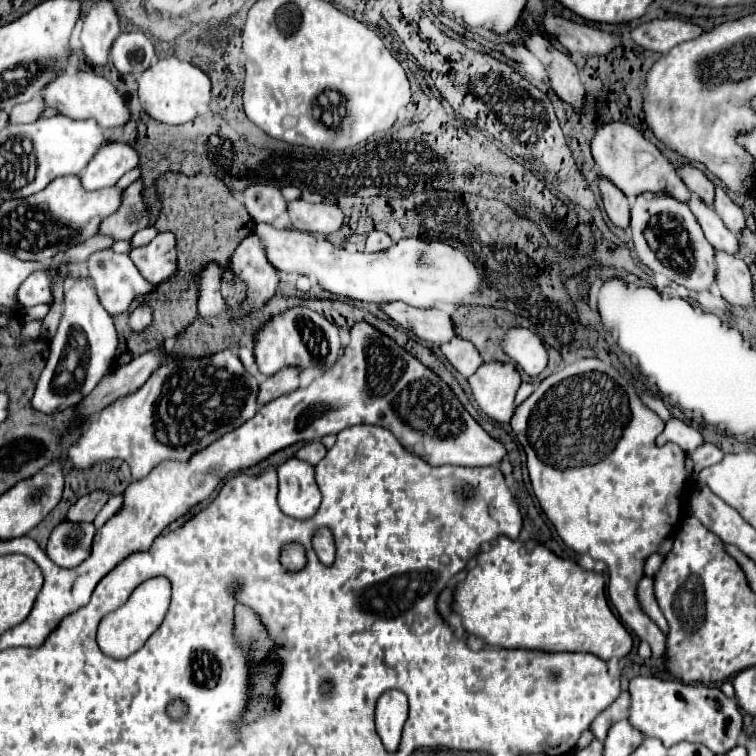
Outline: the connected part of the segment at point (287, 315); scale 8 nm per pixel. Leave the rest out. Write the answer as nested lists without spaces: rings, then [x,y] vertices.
[[[292,308],[292,310],[284,312],[282,316],[272,318],[256,334],[254,356],[258,362],[258,370],[264,376],[272,376],[288,366],[294,366],[300,370],[306,370],[312,366],[330,368],[336,364],[336,360],[340,356],[338,328],[334,324],[330,324],[324,316],[320,316],[308,308]]]

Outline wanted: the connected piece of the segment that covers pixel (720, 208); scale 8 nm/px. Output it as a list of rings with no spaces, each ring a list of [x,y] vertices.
[[[716,186],[716,192],[714,192],[714,210],[716,210],[716,214],[722,218],[722,222],[724,222],[734,234],[738,234],[738,232],[746,226],[742,208],[736,206],[736,204],[732,202],[732,198],[730,198],[730,196],[724,192],[724,188],[720,188],[720,186]]]

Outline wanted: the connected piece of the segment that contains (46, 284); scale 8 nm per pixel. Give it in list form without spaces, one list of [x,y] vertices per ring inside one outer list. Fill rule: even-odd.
[[[34,272],[20,288],[18,288],[18,302],[22,308],[30,308],[36,304],[53,304],[50,288],[50,278],[45,272]]]

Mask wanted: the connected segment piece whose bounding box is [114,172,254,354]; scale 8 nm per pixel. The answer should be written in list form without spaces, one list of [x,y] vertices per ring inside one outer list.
[[[166,172],[156,180],[156,190],[162,196],[160,198],[160,212],[154,222],[154,228],[158,232],[174,232],[176,236],[176,248],[178,248],[178,270],[174,278],[164,280],[158,284],[144,302],[150,302],[154,310],[154,322],[152,326],[142,332],[138,338],[136,334],[130,334],[126,326],[126,316],[120,314],[114,316],[114,326],[118,334],[122,334],[122,340],[126,342],[126,350],[134,352],[144,352],[166,338],[174,338],[178,332],[182,332],[186,326],[190,326],[198,318],[198,274],[202,274],[204,266],[210,262],[216,262],[222,266],[222,280],[230,282],[236,276],[230,272],[230,258],[238,244],[254,232],[254,220],[246,214],[242,202],[232,196],[228,190],[226,182],[218,178],[216,174],[196,174],[196,176],[184,176],[182,172]]]

